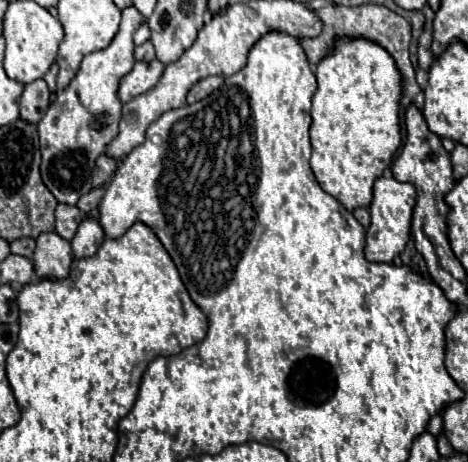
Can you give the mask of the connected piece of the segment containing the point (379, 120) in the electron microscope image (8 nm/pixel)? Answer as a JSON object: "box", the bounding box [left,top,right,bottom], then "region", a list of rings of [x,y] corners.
{"box":[310,37,400,211],"region":[[[342,37],[332,53],[316,65],[318,89],[312,99],[312,159],[310,167],[318,185],[338,199],[348,211],[368,207],[372,185],[392,163],[400,147],[400,73],[394,59],[366,39]]]}

